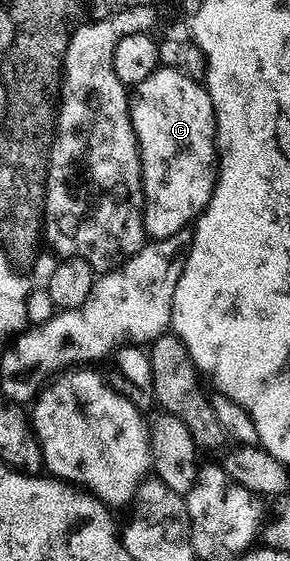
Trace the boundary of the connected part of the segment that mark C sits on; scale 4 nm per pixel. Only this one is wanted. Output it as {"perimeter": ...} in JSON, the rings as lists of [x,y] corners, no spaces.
{"perimeter":[[[159,66],[152,77],[144,77],[144,81],[133,88],[130,120],[142,162],[142,224],[151,240],[172,237],[172,233],[187,230],[188,225],[201,216],[214,192],[216,136],[210,95],[199,80],[184,77],[184,73],[174,71],[171,67]]]}

